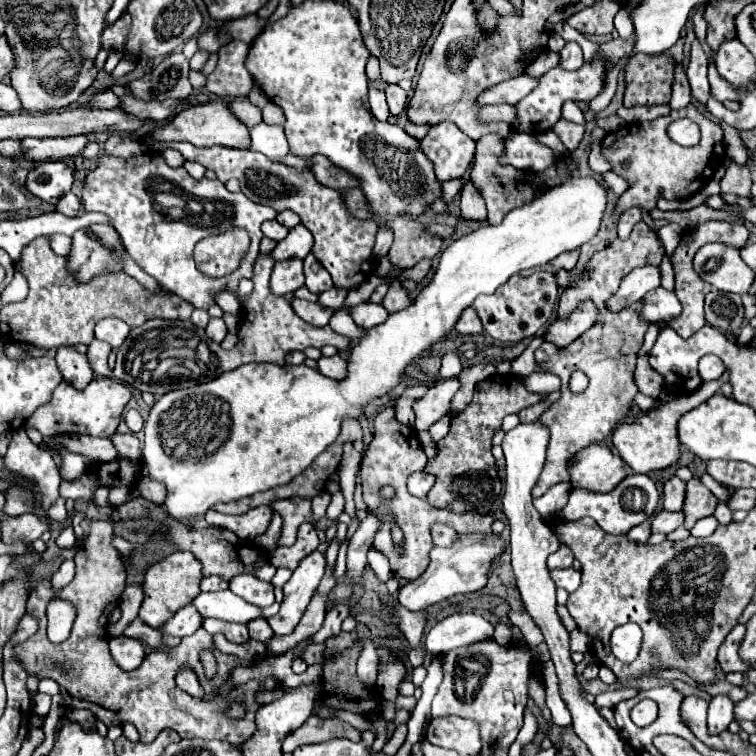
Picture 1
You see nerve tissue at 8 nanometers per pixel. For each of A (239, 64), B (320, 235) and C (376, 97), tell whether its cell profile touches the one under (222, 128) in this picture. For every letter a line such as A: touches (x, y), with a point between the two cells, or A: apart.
A: touches (220, 98)
B: touches (196, 145)
C: apart

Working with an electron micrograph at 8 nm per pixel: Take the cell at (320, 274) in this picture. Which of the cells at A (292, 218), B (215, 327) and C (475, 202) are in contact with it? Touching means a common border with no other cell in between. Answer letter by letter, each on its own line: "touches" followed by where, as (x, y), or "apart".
A: apart
B: apart
C: apart

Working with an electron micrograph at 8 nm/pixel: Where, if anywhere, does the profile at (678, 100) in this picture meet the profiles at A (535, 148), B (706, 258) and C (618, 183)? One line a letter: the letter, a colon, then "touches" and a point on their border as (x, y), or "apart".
A: apart
B: apart
C: apart

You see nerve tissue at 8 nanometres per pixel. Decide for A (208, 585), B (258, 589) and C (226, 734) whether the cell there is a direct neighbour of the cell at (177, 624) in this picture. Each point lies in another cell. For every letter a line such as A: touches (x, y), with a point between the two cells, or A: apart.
A: apart
B: apart
C: touches (192, 633)

